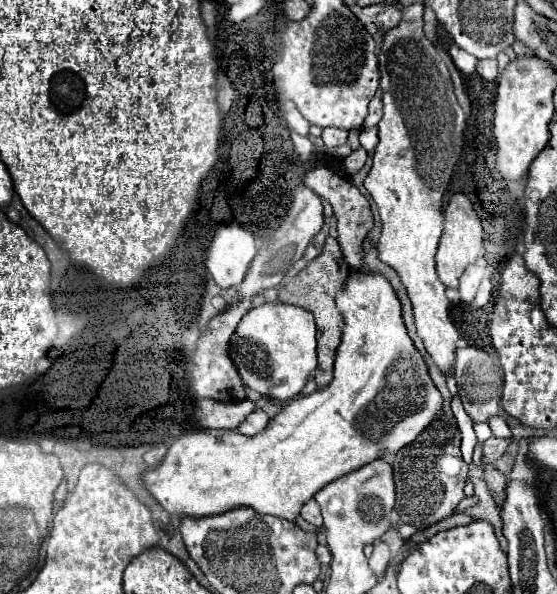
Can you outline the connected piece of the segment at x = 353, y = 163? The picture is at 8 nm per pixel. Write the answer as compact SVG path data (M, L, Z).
M359 147L359 149L355 149L349 157L345 157L343 159L343 163L345 163L345 169L347 169L347 173L349 175L353 175L353 173L357 173L363 165L365 165L365 157L367 157L367 151L363 149L363 147Z

